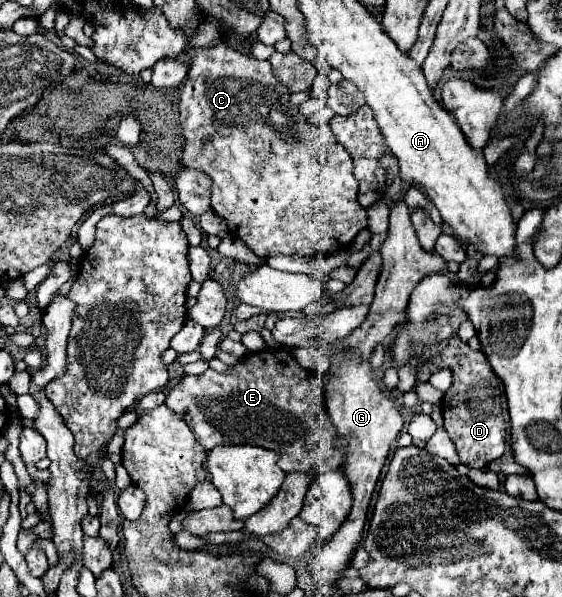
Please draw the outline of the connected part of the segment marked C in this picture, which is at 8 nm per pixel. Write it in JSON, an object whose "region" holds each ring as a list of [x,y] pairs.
{"region":[[[220,42],[218,46],[212,46],[212,48],[190,46],[186,52],[190,56],[190,70],[188,70],[188,78],[186,78],[182,96],[180,96],[180,124],[184,128],[184,140],[186,140],[182,164],[188,168],[194,168],[194,170],[202,170],[204,174],[208,174],[212,178],[212,210],[226,220],[230,234],[240,238],[260,258],[272,258],[272,256],[280,256],[280,254],[302,254],[302,256],[310,256],[310,258],[326,258],[330,254],[346,250],[348,244],[354,240],[354,236],[366,228],[366,210],[356,200],[358,182],[352,174],[350,154],[338,142],[334,142],[330,138],[330,134],[328,134],[328,138],[316,138],[318,132],[330,132],[330,130],[328,128],[324,128],[324,130],[312,128],[308,124],[308,120],[304,116],[300,116],[298,106],[288,104],[290,92],[286,90],[284,84],[280,84],[274,78],[270,62],[256,60],[250,54],[242,54],[234,48],[230,48],[226,42]]]}

